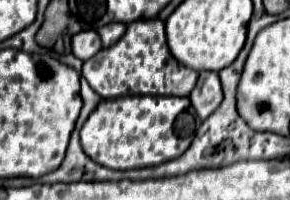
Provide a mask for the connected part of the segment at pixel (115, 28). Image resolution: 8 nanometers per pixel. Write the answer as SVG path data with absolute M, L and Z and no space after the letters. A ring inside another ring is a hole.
M120 22L106 24L104 28L100 28L100 30L98 30L98 34L100 34L100 38L102 38L104 48L108 48L108 46L116 44L116 40L120 40L120 36L122 36L124 32L126 32L126 26L124 26L124 24L120 24Z

